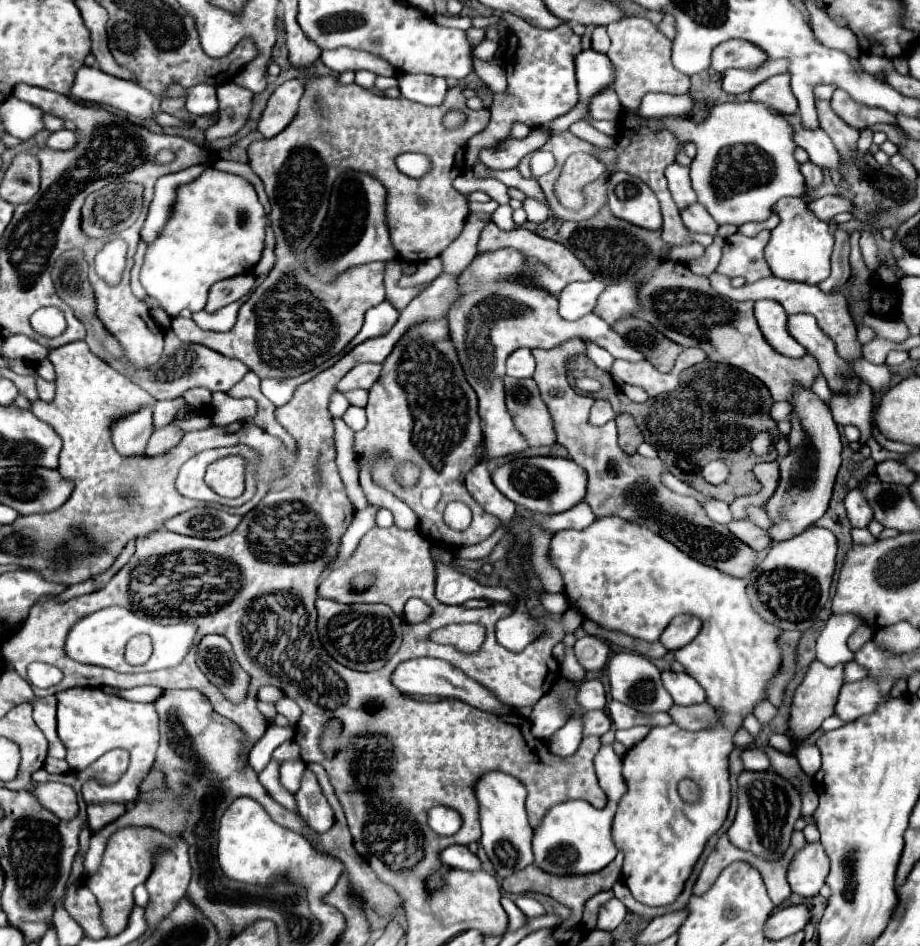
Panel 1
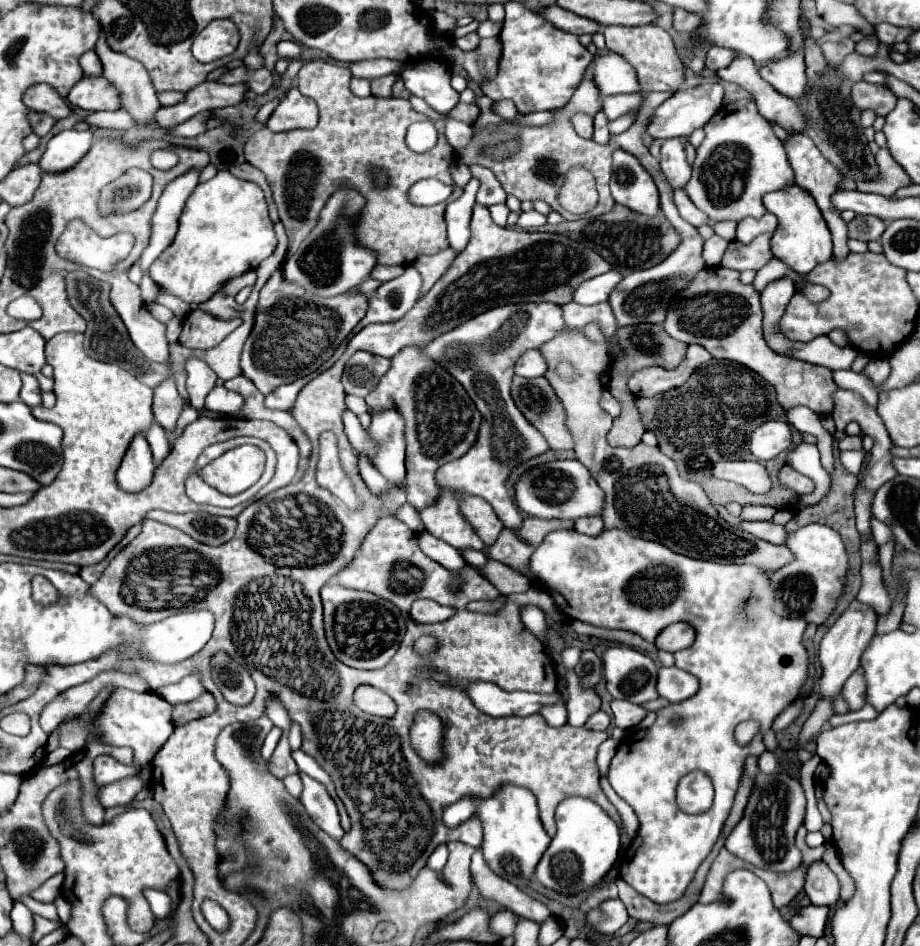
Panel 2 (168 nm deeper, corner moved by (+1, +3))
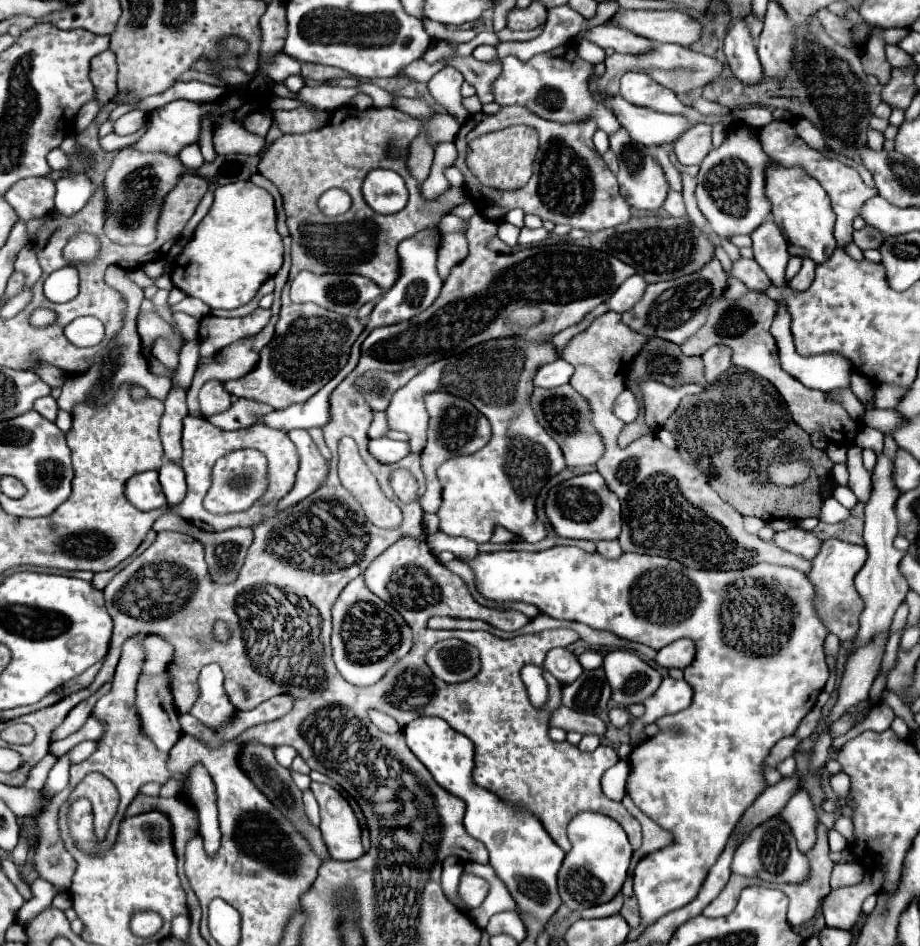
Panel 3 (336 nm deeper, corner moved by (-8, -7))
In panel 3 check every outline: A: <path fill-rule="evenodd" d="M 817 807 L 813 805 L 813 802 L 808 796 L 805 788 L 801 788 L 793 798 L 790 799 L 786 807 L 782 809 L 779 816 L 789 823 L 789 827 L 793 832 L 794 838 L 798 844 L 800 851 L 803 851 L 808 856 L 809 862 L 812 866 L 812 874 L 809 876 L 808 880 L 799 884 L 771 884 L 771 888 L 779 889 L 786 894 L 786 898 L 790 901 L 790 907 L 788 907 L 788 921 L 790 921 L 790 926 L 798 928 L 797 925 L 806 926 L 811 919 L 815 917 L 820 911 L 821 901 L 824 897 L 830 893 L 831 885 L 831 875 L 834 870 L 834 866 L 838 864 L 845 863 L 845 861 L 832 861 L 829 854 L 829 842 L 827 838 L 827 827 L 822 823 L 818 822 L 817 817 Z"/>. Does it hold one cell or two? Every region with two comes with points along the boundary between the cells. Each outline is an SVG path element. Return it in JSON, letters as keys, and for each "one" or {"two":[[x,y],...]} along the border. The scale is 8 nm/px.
{"A":{"two":[[818,822],[814,830],[815,840],[806,853]]}}

